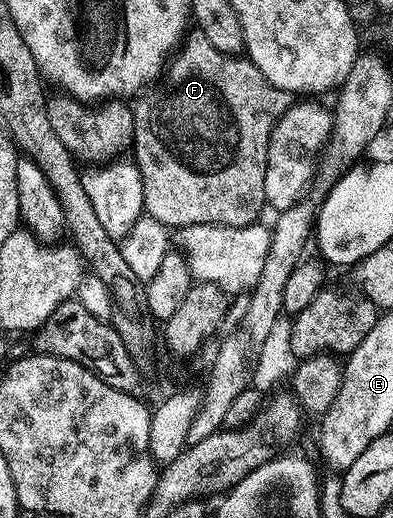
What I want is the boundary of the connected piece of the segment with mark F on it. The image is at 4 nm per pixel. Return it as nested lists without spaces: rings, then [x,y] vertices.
[[[198,31],[189,33],[182,38],[181,48],[170,58],[169,64],[166,66],[158,84],[140,92],[133,101],[131,111],[133,115],[133,135],[135,136],[133,160],[139,169],[141,183],[143,184],[143,208],[146,216],[157,219],[161,224],[168,227],[182,227],[185,225],[254,225],[260,220],[259,212],[265,209],[265,163],[269,155],[269,139],[273,135],[273,129],[283,113],[293,104],[292,94],[286,93],[284,89],[273,87],[273,83],[269,83],[269,79],[265,79],[265,75],[261,75],[259,68],[246,56],[217,51],[217,47],[213,47],[213,43],[209,43],[209,39],[205,39],[203,33]]]

